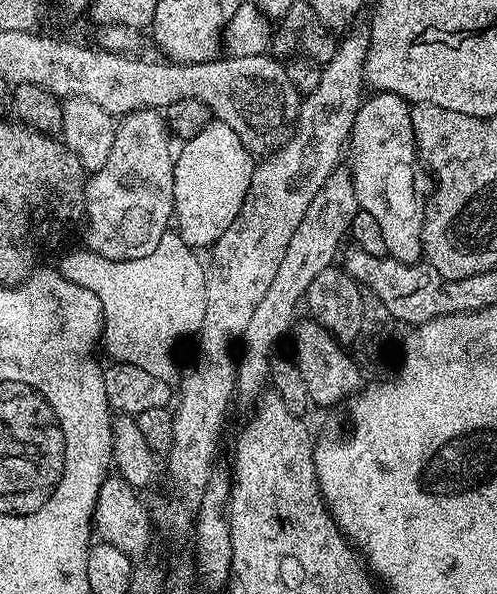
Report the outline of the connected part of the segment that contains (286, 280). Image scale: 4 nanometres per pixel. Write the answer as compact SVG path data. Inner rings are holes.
M348 171L332 172L327 182L315 194L315 198L311 198L311 206L307 206L303 222L299 222L295 234L291 234L291 243L288 244L283 259L279 262L279 270L271 282L271 287L268 288L267 294L263 294L259 306L255 306L255 315L247 325L243 337L245 353L236 361L237 392L240 395L253 396L252 398L262 395L261 387L269 384L269 362L275 352L273 347L284 336L286 339L290 335L298 319L297 307L300 304L302 307L311 282L315 282L315 277L323 274L323 270L336 261L333 260L336 256L338 259L343 248L341 239L349 236L349 227L358 211L353 180Z

